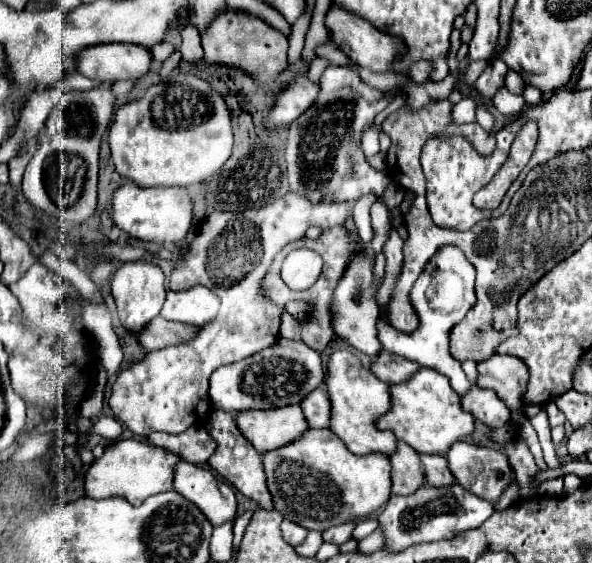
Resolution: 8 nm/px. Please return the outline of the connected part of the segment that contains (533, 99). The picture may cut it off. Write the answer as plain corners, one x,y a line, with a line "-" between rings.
524,85
524,91
522,91
522,97
524,97
524,101
528,103
528,105
538,105
538,103
542,103
542,97
540,97
542,93
536,89
536,87
530,87
530,85

